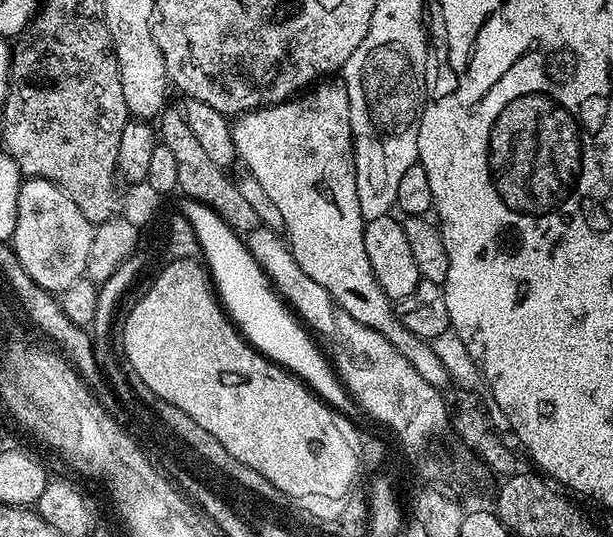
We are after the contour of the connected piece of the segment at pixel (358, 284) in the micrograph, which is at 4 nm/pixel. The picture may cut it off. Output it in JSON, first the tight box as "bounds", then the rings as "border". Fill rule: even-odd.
{"bounds":[231,80,450,389],"border":[[[324,80],[301,93],[295,100],[253,108],[239,115],[231,123],[231,130],[239,161],[248,165],[247,173],[256,177],[258,184],[262,184],[263,190],[266,191],[266,196],[270,196],[278,212],[282,212],[286,242],[294,260],[298,260],[302,272],[306,272],[306,276],[310,276],[314,284],[322,284],[322,288],[326,288],[326,292],[339,309],[345,310],[358,322],[380,331],[412,362],[427,382],[438,389],[445,389],[445,385],[450,382],[446,368],[442,367],[442,362],[432,346],[405,328],[403,319],[392,311],[393,299],[388,298],[386,292],[382,292],[370,268],[370,258],[366,256],[366,220],[360,211],[356,187],[356,156],[352,149],[350,128],[350,96],[343,81]]]}

